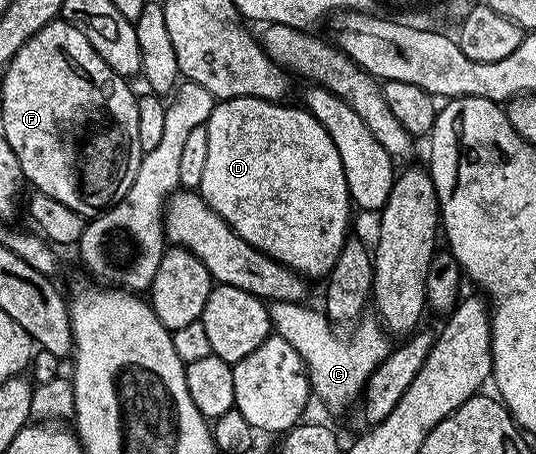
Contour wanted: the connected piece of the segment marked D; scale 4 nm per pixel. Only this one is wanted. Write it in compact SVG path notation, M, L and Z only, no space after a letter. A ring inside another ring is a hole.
M238 97L228 101L219 101L209 115L206 126L209 135L209 156L205 163L205 175L201 175L201 183L197 190L199 196L207 202L207 206L214 213L221 215L221 219L234 233L241 235L241 239L245 239L245 243L257 247L265 255L269 255L274 261L279 261L285 267L302 273L304 278L326 278L333 263L337 263L337 255L341 255L341 247L348 239L347 220L350 219L351 213L353 214L353 202L345 183L341 155L337 155L337 147L333 147L333 139L329 139L329 131L325 131L325 127L321 127L321 123L317 123L315 116L307 112L306 108L294 109L291 103L266 101L256 97Z

